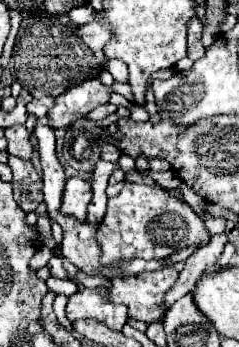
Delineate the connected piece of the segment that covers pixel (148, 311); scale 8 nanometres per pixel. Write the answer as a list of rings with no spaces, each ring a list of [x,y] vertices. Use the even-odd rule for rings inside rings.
[[[173,267],[141,275],[117,274],[111,279],[113,287],[99,289],[99,293],[113,303],[123,303],[129,309],[129,317],[153,323],[163,317],[165,293],[173,287],[177,275]]]

